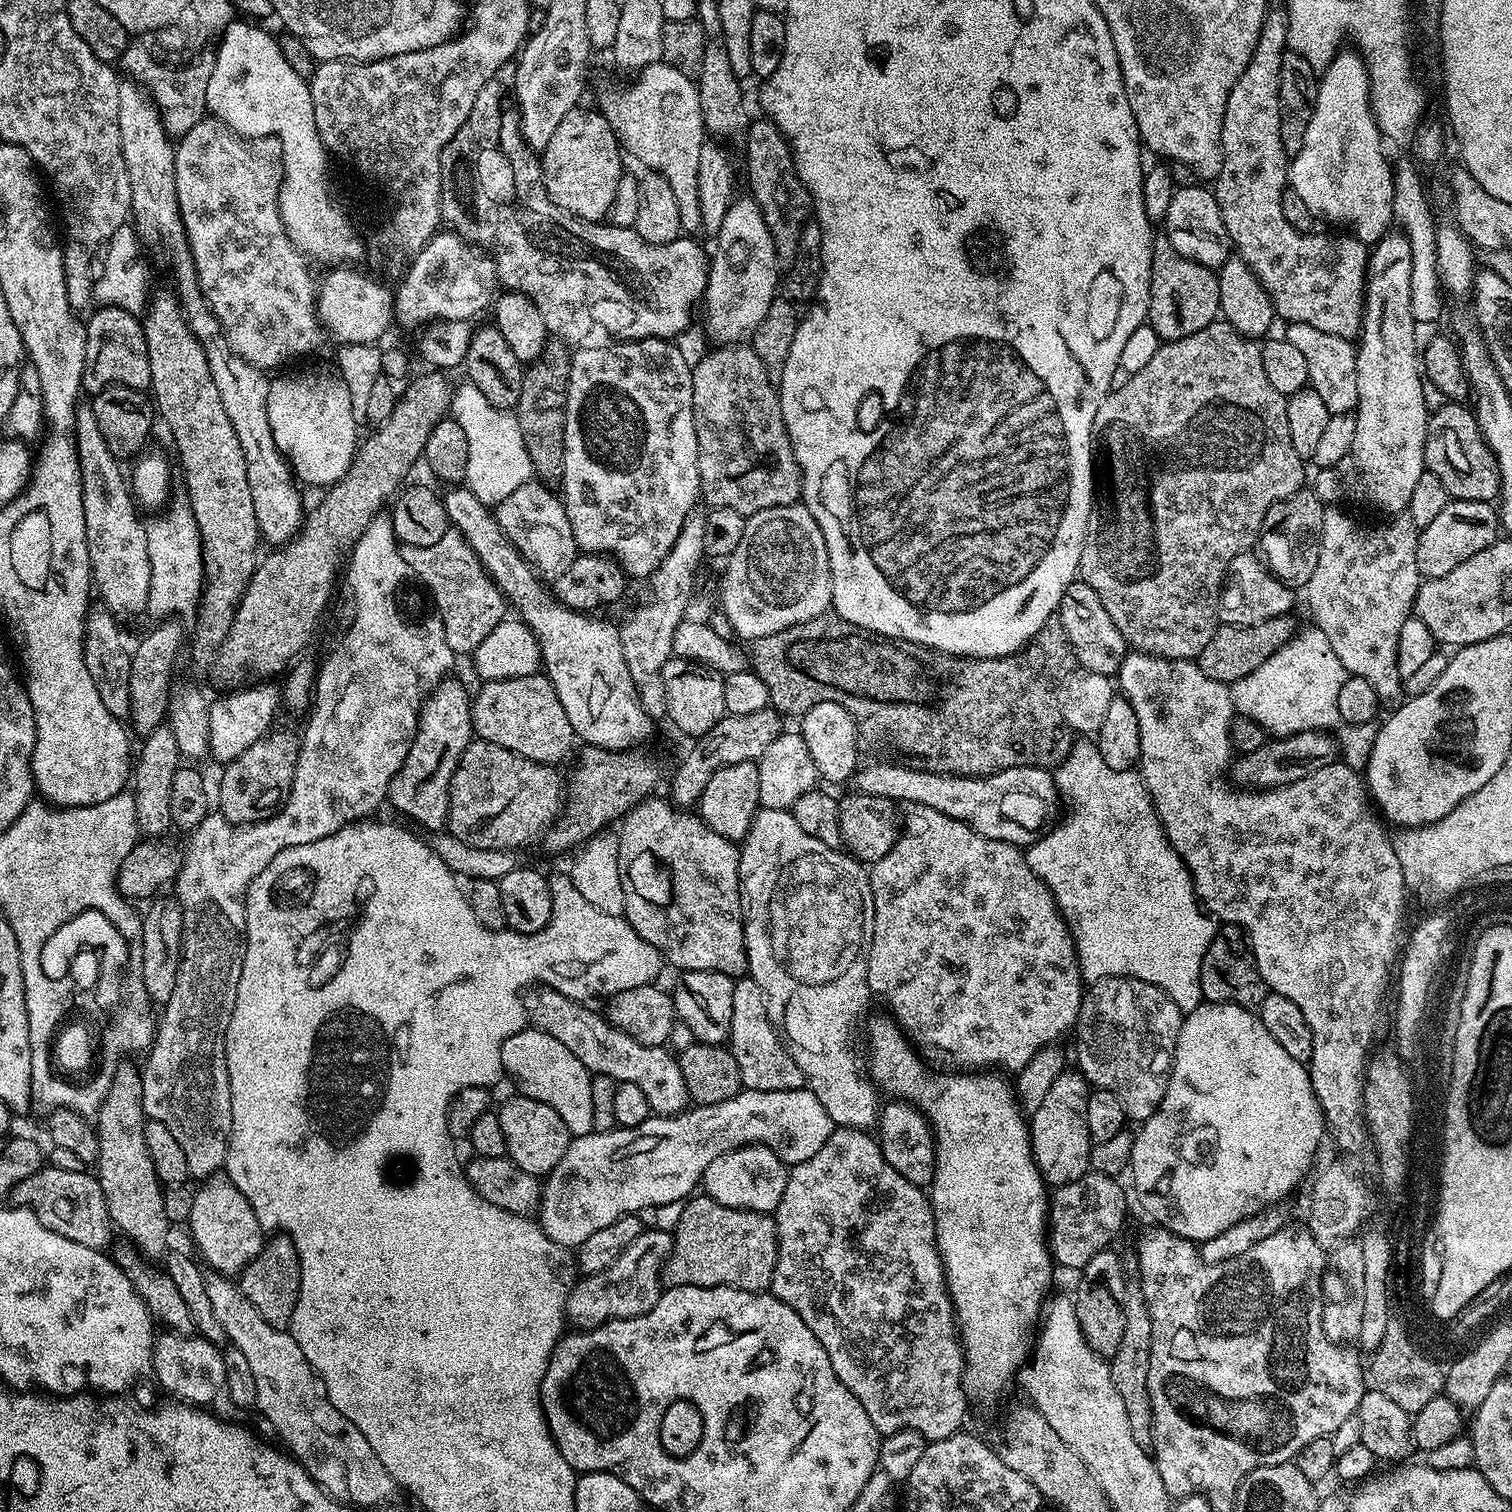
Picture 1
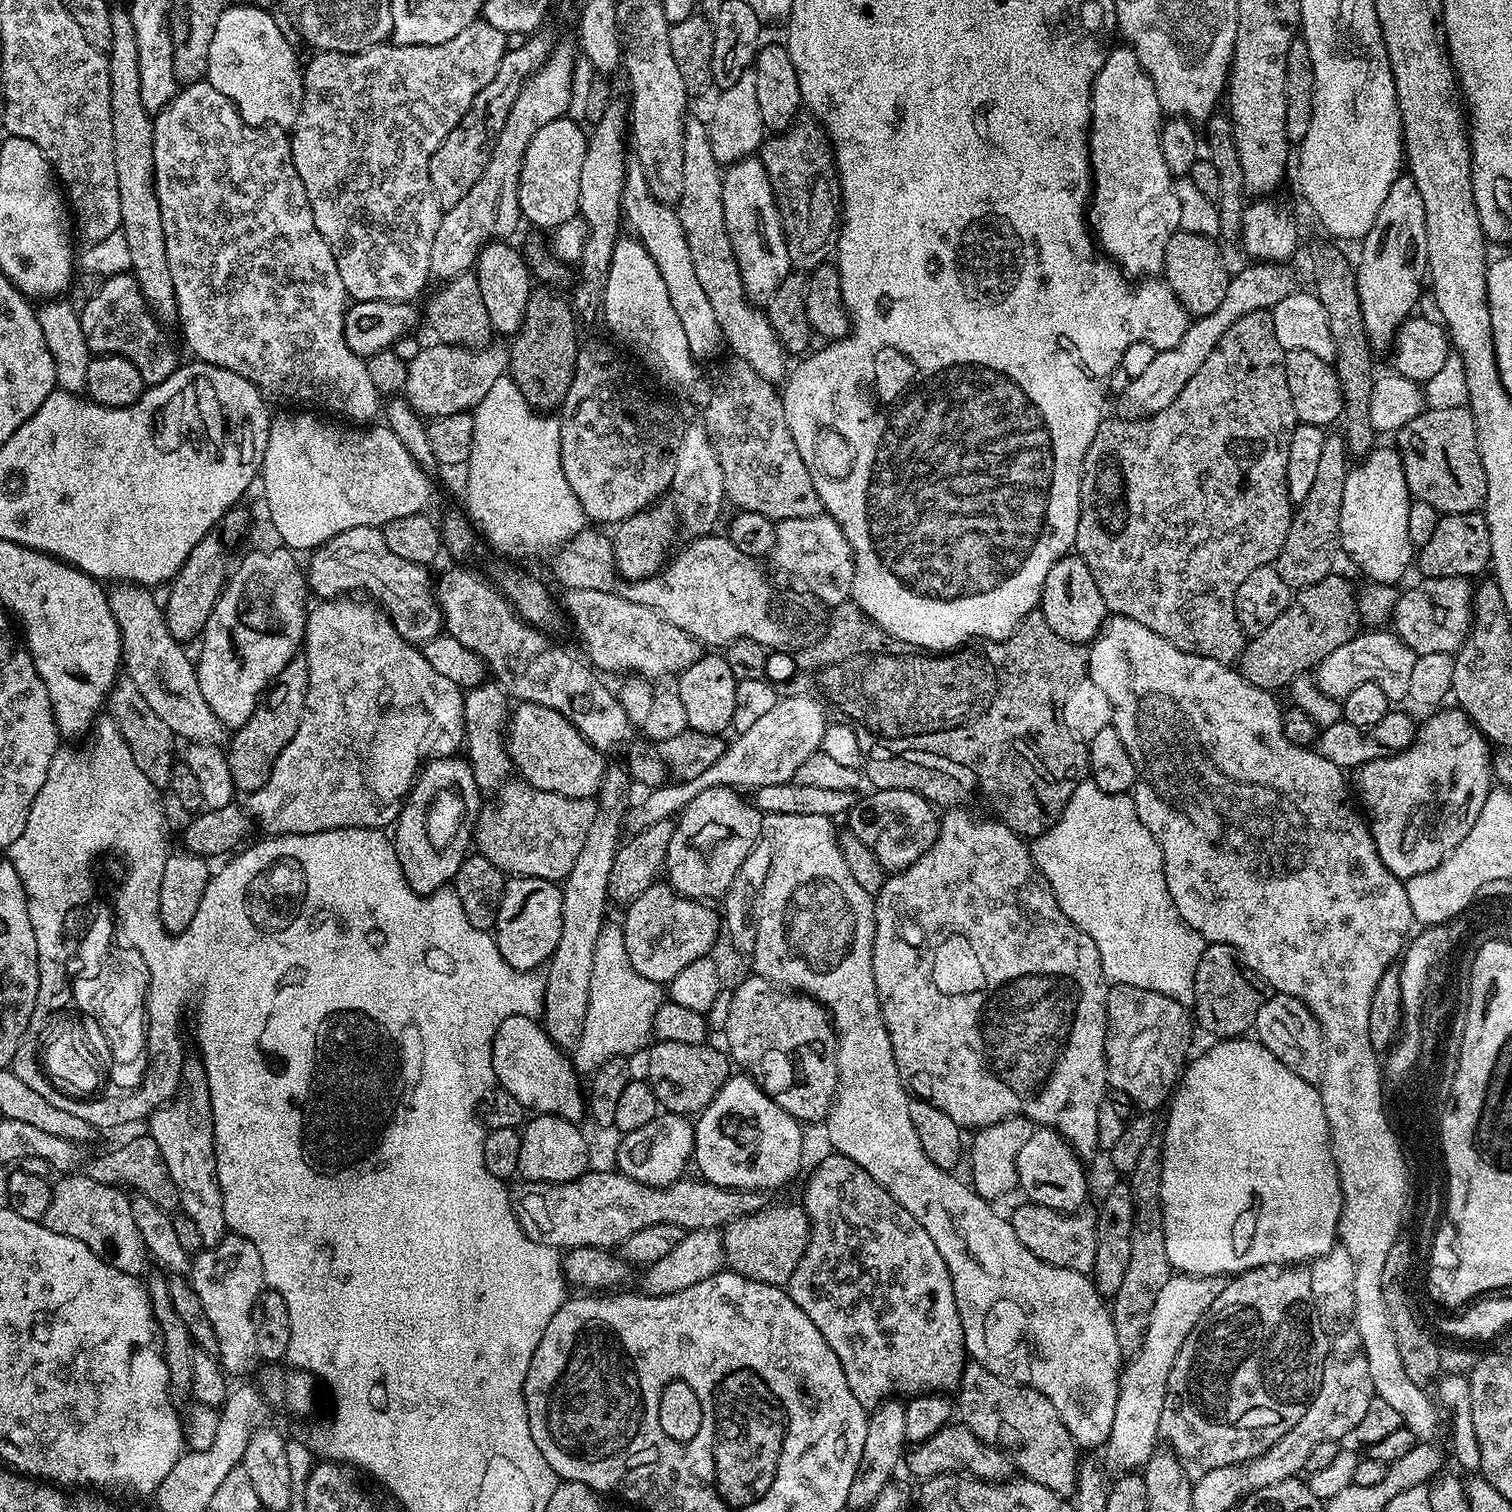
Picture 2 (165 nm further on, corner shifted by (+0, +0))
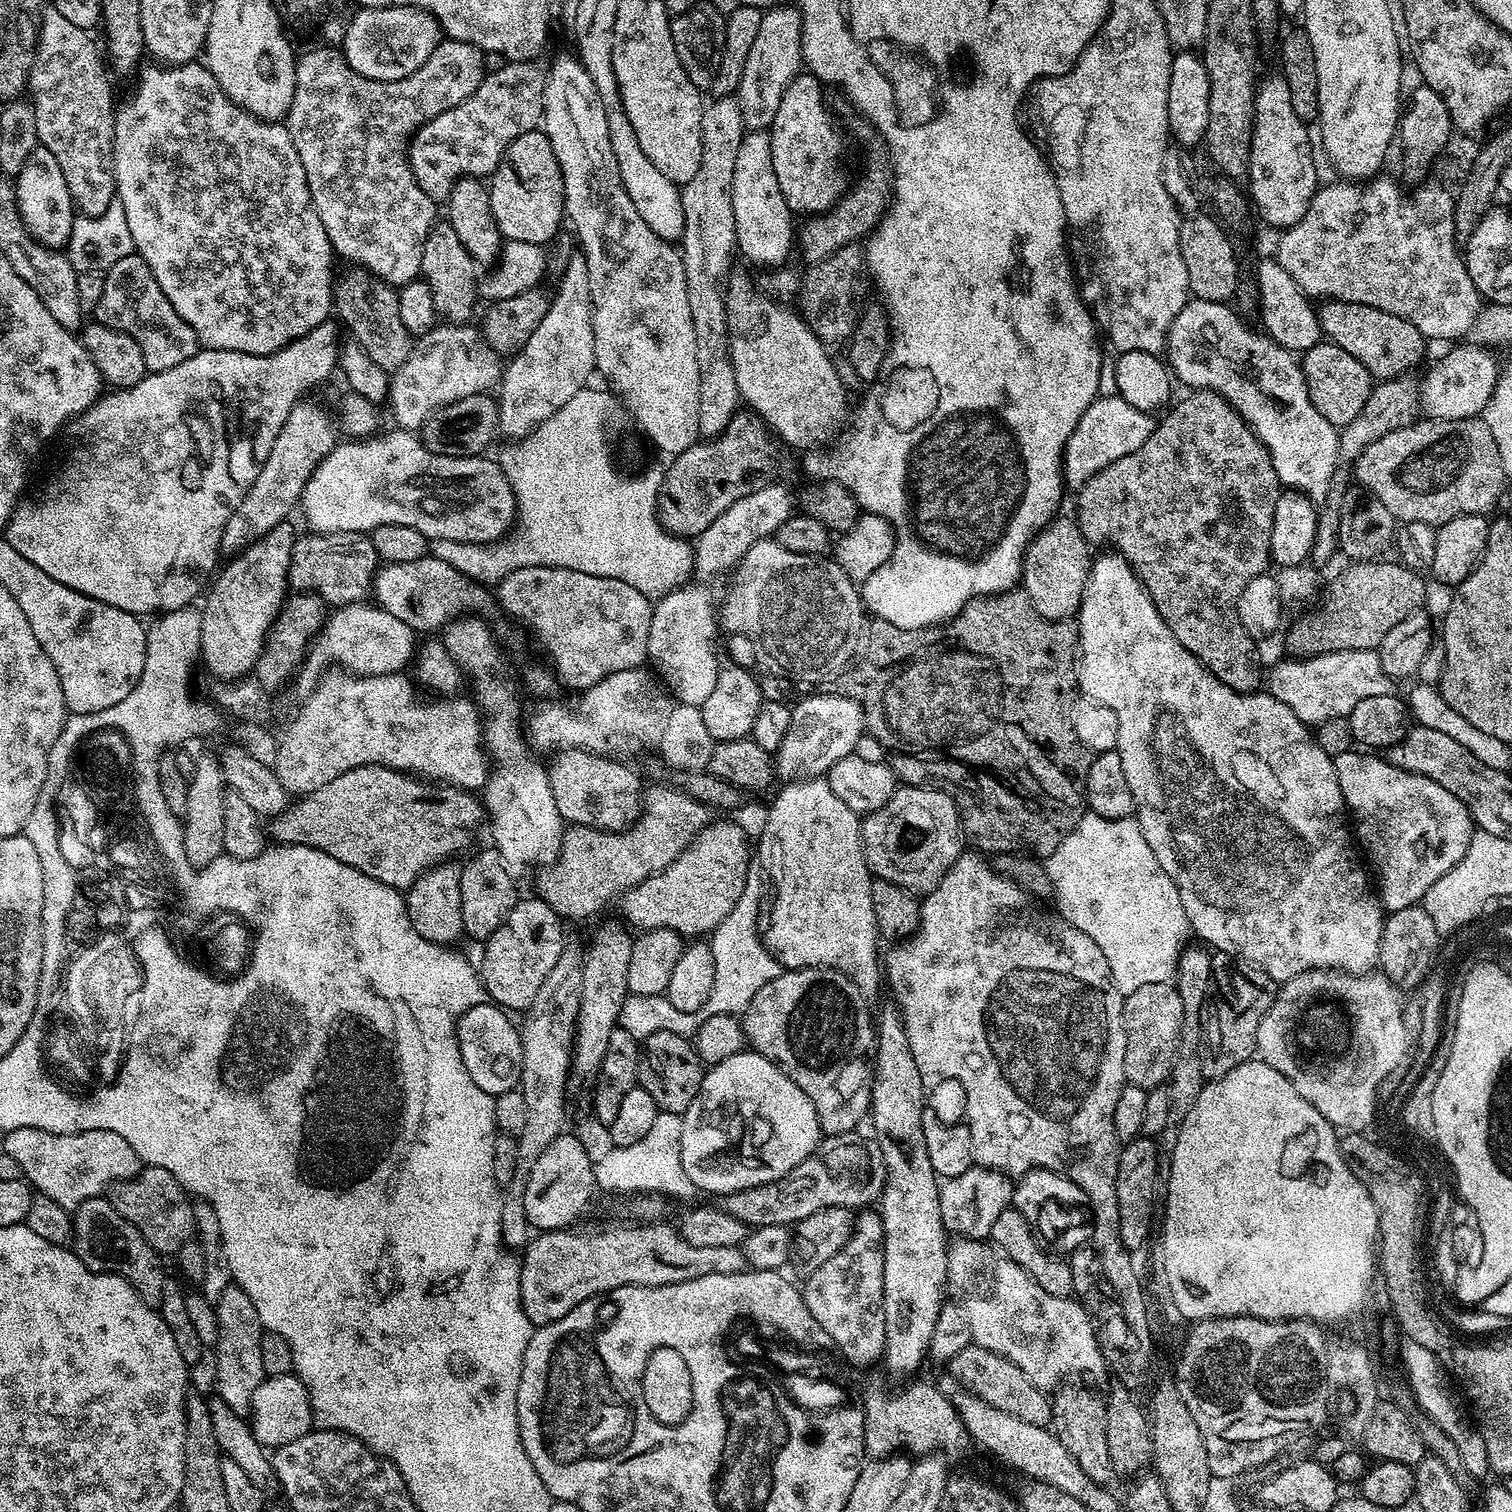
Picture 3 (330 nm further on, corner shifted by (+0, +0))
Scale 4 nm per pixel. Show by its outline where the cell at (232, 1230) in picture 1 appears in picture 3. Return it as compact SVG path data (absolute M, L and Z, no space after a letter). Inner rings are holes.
M230 1286L222 1290L220 1297L214 1301L216 1309L218 1334L214 1347L216 1353L216 1392L215 1395L234 1414L247 1417L252 1412L251 1400L254 1392L265 1380L262 1370L262 1329L258 1310L254 1310L254 1302L246 1298L246 1290Z

